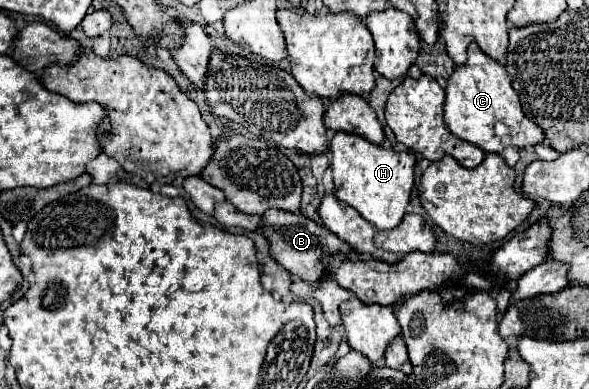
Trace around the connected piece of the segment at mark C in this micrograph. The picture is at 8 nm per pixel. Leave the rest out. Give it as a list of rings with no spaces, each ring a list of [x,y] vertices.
[[[473,43],[467,51],[467,63],[457,67],[449,77],[445,95],[445,125],[449,131],[455,137],[481,147],[485,153],[503,153],[505,147],[529,149],[545,141],[545,133],[525,117],[505,67],[491,57],[485,57]]]

